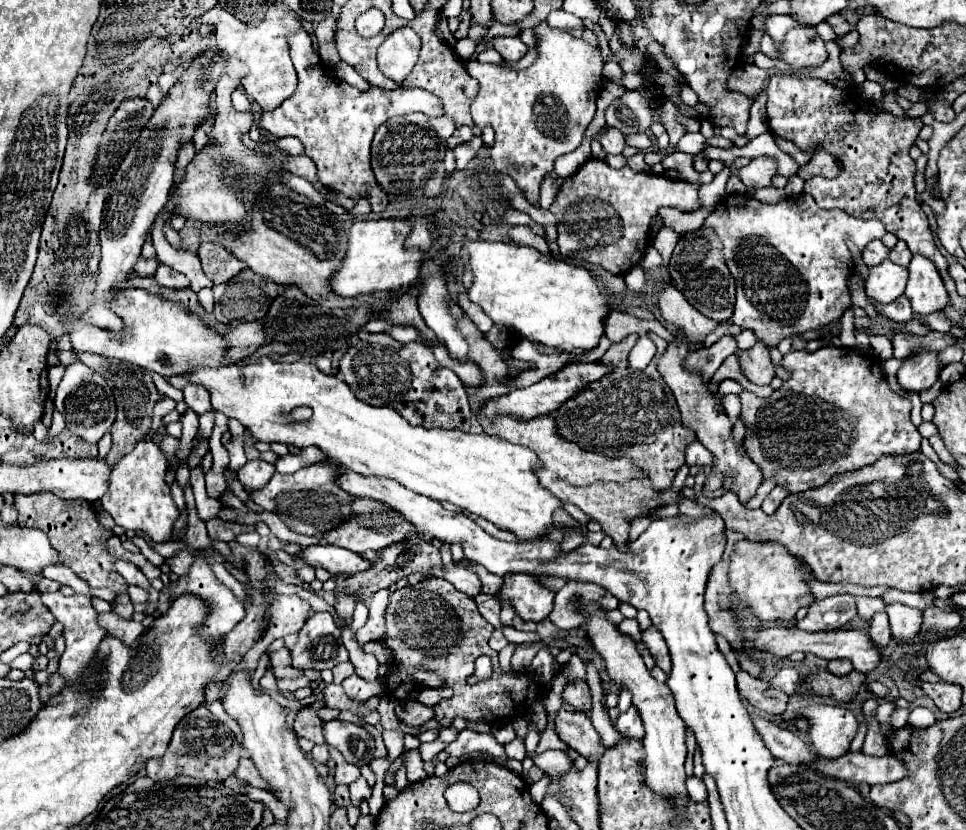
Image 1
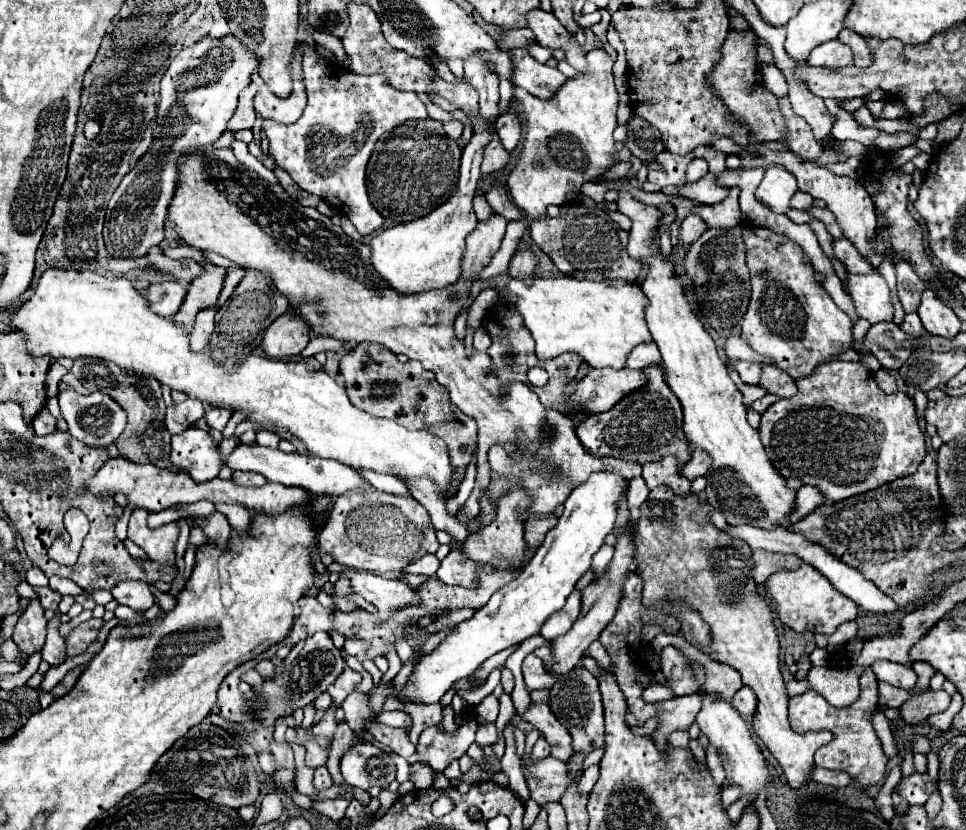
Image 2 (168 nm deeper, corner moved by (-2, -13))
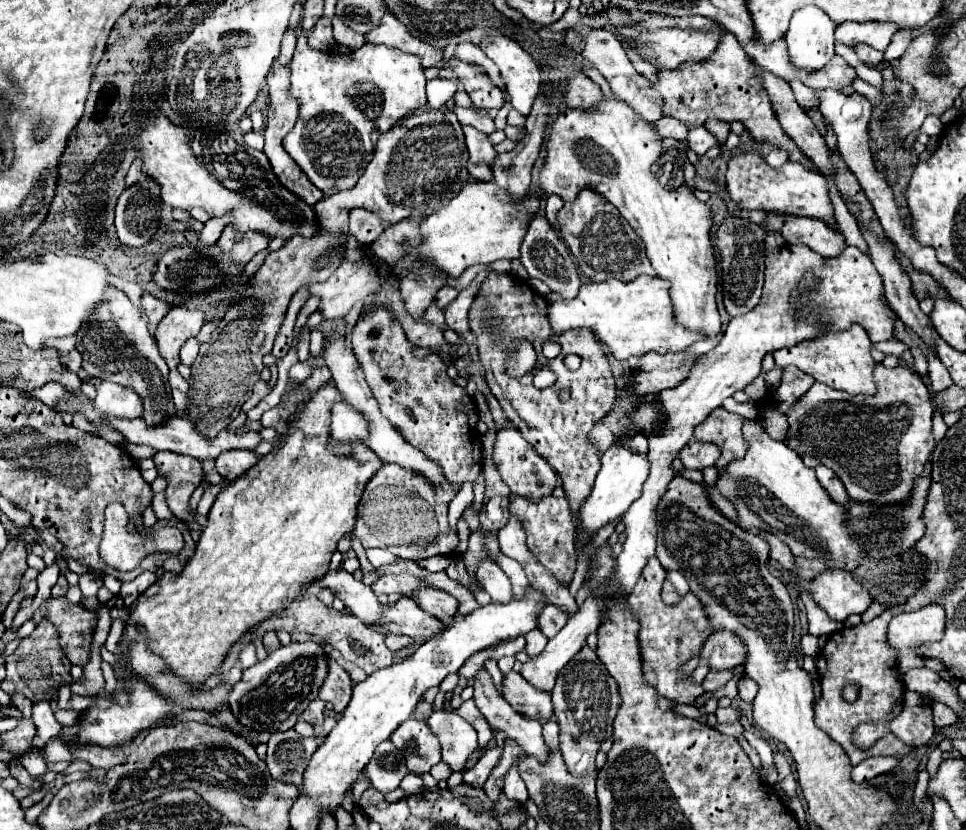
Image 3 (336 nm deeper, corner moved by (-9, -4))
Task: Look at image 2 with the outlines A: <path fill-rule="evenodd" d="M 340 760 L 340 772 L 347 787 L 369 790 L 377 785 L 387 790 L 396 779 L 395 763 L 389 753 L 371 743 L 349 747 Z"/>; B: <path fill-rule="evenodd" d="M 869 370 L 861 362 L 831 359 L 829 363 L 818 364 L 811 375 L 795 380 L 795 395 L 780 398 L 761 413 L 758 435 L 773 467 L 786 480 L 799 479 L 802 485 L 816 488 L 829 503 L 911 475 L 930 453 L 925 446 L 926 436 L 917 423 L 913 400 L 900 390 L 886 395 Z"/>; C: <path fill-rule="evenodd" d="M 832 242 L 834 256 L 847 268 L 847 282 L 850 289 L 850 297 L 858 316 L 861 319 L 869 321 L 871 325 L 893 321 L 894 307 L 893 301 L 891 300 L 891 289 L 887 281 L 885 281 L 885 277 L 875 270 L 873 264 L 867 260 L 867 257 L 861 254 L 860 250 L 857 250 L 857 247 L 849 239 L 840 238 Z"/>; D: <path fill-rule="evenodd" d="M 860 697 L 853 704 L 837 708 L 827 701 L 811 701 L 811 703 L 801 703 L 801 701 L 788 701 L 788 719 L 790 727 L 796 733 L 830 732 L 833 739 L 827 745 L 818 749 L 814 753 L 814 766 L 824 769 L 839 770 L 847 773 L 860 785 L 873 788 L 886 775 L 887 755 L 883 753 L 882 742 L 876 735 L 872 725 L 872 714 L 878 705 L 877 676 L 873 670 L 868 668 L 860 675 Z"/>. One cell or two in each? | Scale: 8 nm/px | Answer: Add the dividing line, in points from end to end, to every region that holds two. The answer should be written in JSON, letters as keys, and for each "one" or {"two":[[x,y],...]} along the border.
{"A":"one","B":"one","C":{"two":[[875,271],[861,273],[848,274]]},"D":"one"}

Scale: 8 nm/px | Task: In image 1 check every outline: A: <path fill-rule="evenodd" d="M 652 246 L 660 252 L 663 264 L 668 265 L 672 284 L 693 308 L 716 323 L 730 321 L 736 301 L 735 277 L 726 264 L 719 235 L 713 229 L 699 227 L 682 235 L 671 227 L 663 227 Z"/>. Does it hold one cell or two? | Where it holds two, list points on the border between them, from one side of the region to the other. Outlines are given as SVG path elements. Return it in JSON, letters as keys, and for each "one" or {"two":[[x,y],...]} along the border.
{"A":{"two":[[681,234],[671,252],[668,264]]}}

